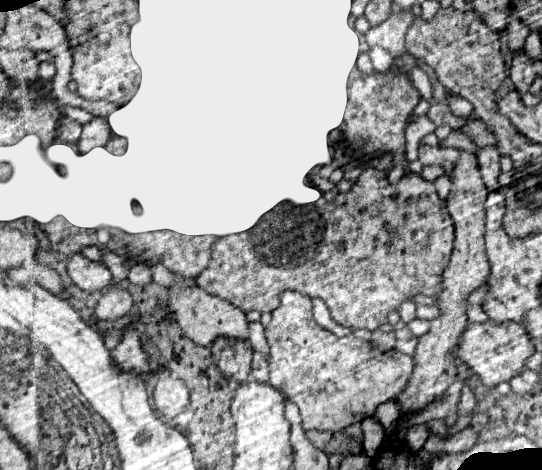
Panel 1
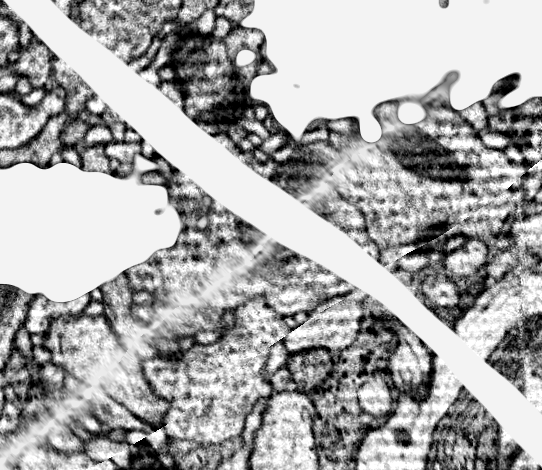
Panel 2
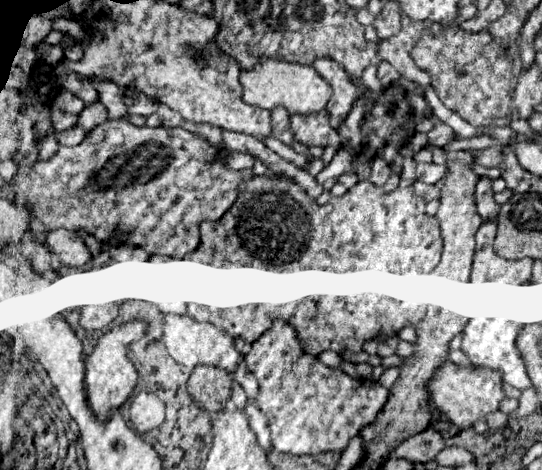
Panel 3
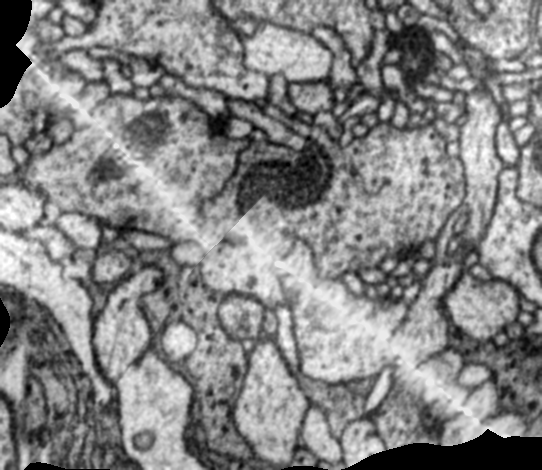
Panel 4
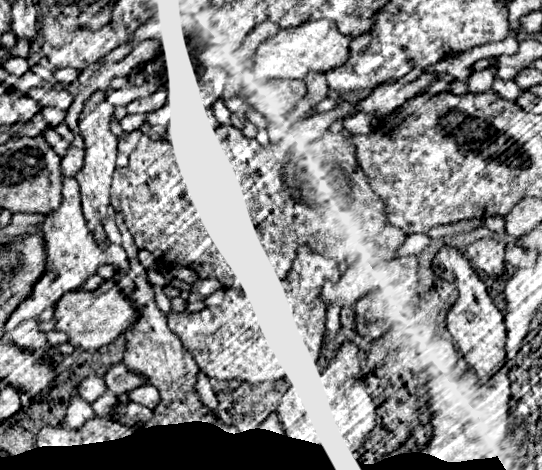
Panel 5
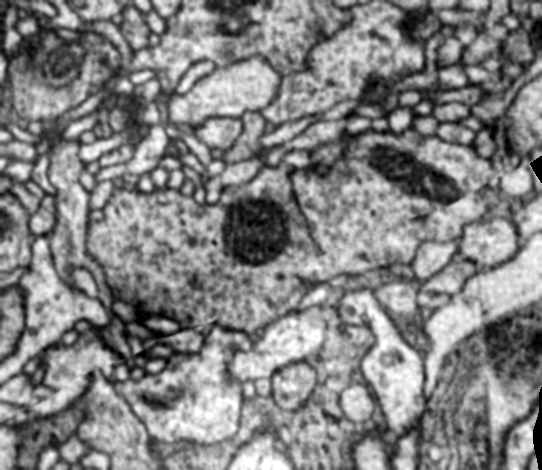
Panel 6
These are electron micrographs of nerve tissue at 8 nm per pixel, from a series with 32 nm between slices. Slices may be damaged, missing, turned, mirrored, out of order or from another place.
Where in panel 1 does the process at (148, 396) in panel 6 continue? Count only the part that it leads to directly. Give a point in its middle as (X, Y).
(335, 381)

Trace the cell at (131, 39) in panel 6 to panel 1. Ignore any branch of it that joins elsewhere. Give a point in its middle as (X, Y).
(378, 10)

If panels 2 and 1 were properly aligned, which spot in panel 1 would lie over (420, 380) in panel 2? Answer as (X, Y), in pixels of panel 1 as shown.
(120, 378)

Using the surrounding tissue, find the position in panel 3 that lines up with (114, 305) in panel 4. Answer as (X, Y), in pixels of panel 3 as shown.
(102, 351)

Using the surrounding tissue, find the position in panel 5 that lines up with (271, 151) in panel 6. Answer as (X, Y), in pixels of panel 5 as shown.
(337, 115)

